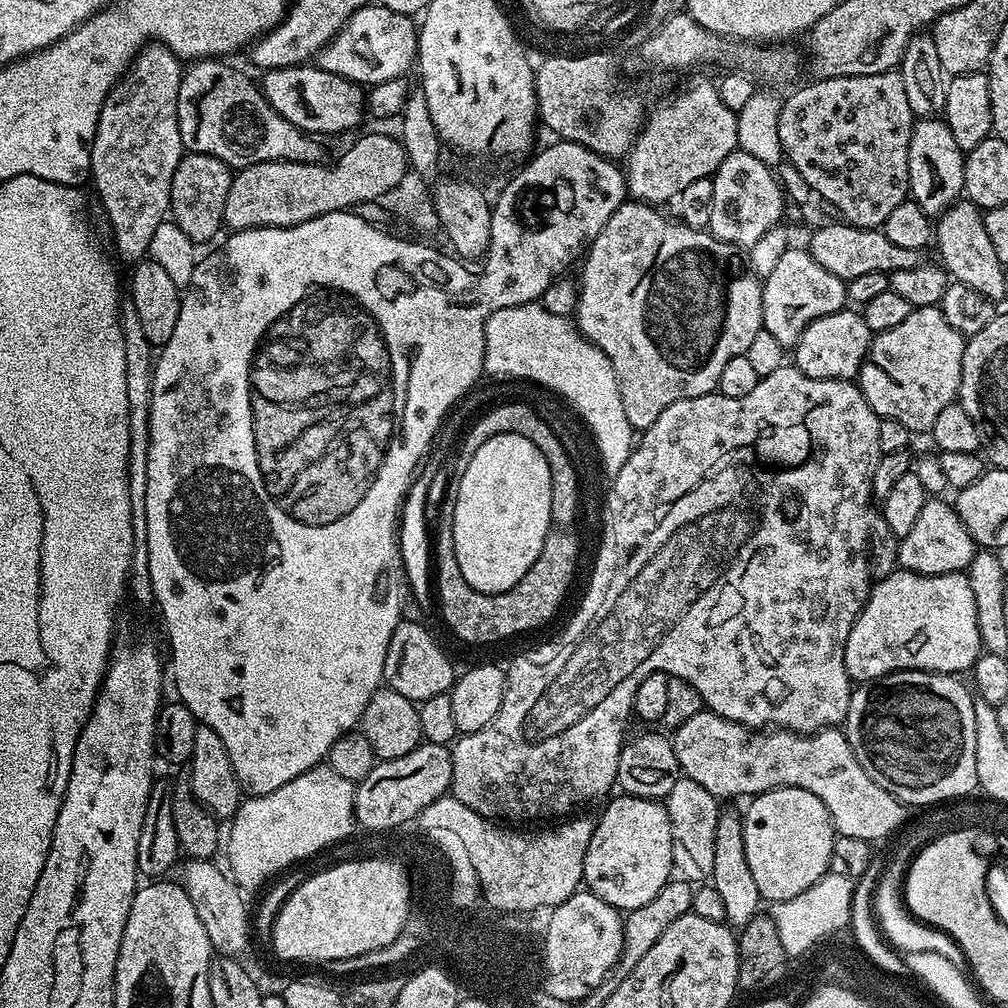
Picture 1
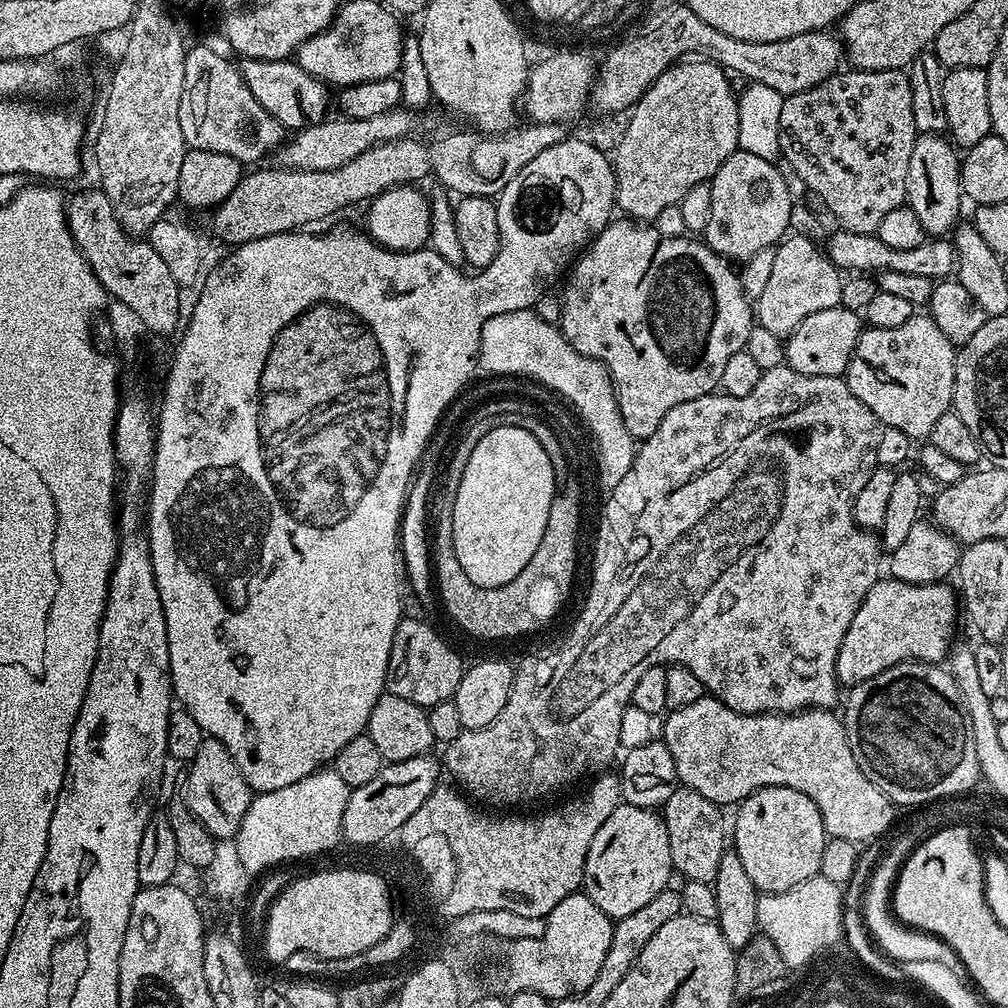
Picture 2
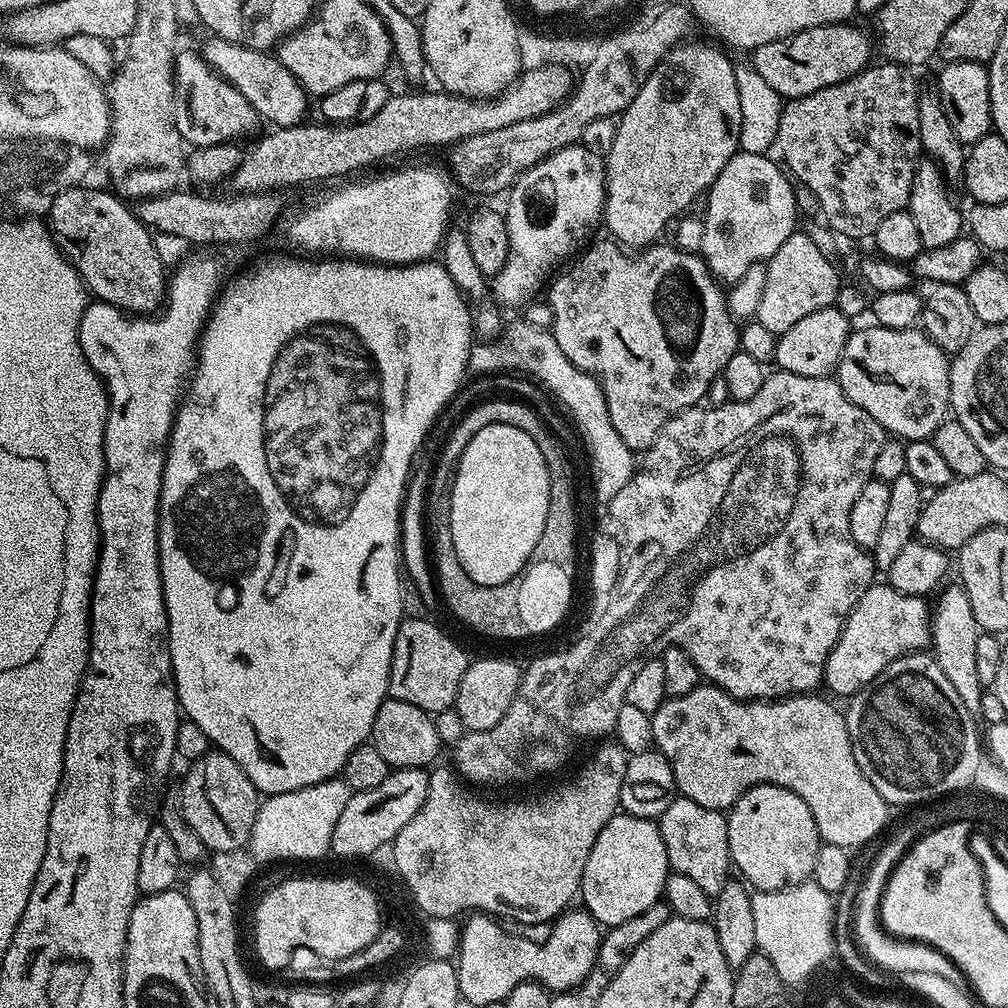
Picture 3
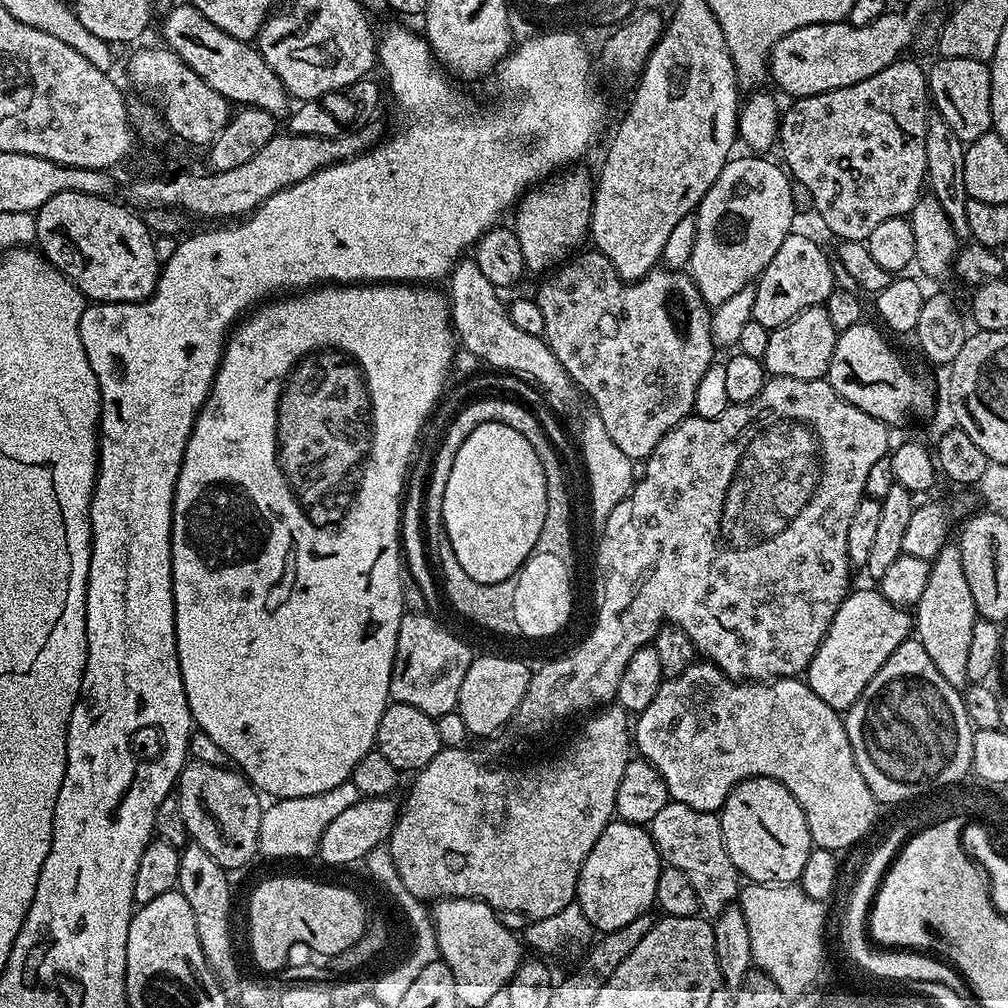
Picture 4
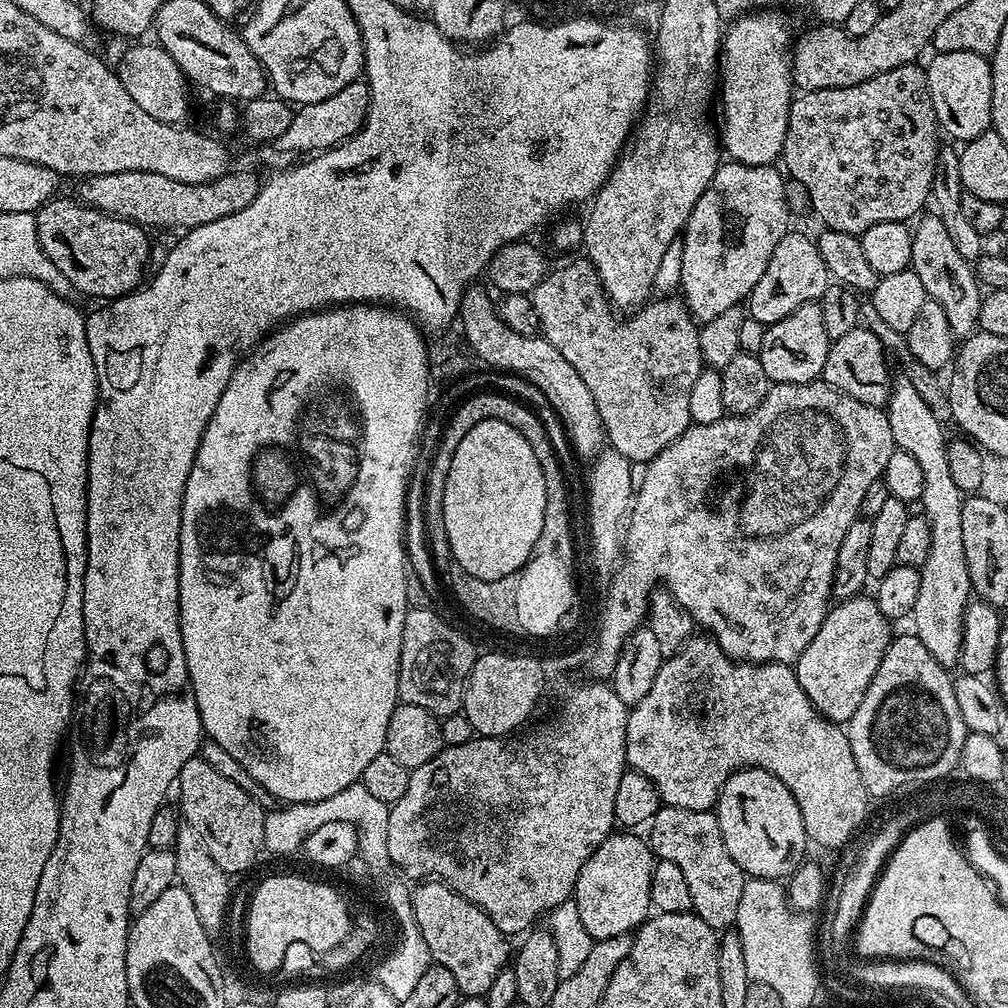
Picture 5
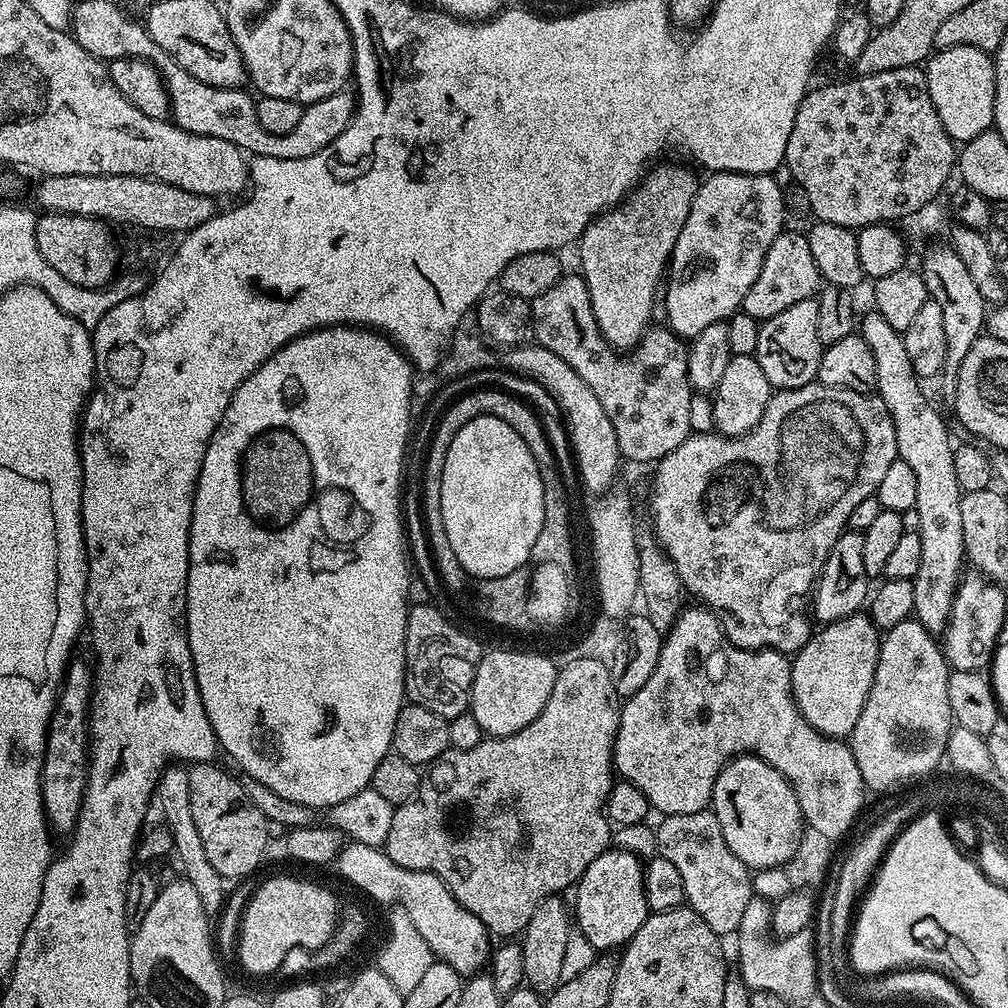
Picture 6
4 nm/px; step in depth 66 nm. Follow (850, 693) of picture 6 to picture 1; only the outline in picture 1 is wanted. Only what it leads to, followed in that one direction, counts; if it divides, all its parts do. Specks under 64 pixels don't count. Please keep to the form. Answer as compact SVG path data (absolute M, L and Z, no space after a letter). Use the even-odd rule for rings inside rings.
M895 570L885 580L877 579L872 585L872 593L868 596L868 602L860 617L852 624L850 638L844 647L846 658L846 670L853 681L863 682L877 680L879 676L885 676L891 672L947 672L949 674L964 674L971 669L977 658L982 655L982 645L978 634L978 612L974 606L974 590L970 590L970 582L964 572L951 572L950 574L938 574L937 576L923 576L917 572Z

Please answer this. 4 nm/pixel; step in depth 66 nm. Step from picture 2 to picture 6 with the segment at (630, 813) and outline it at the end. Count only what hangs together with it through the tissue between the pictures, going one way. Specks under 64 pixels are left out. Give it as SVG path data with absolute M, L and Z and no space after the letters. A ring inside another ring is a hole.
M609 847L608 851L598 854L590 866L582 874L582 878L574 886L576 892L576 908L574 904L574 924L581 934L586 936L590 945L597 950L620 950L629 940L638 934L642 922L648 917L648 903L644 893L644 864L632 852L624 848Z

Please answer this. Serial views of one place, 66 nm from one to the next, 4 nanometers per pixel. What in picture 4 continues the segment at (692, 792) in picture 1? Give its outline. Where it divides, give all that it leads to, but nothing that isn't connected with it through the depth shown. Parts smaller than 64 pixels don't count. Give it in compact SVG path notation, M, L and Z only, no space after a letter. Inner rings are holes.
M669 802L666 806L662 806L662 810L658 810L658 814L654 814L650 831L652 841L660 851L661 861L667 867L682 870L682 874L686 874L686 878L690 878L690 882L694 882L694 890L698 890L700 912L705 917L714 918L739 897L742 877L739 870L734 866L734 862L730 862L730 858L726 854L726 842L722 838L722 826L717 813L694 810L685 804Z

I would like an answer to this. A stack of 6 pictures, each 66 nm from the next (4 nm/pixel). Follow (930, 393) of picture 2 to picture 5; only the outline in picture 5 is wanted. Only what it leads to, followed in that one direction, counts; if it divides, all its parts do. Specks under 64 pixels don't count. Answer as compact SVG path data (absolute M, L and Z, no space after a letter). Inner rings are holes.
M858 326L850 330L850 334L842 334L842 338L829 343L822 380L858 402L884 408L892 395L894 380L891 375L888 377L888 360L884 357L883 342L870 329L864 327Z

